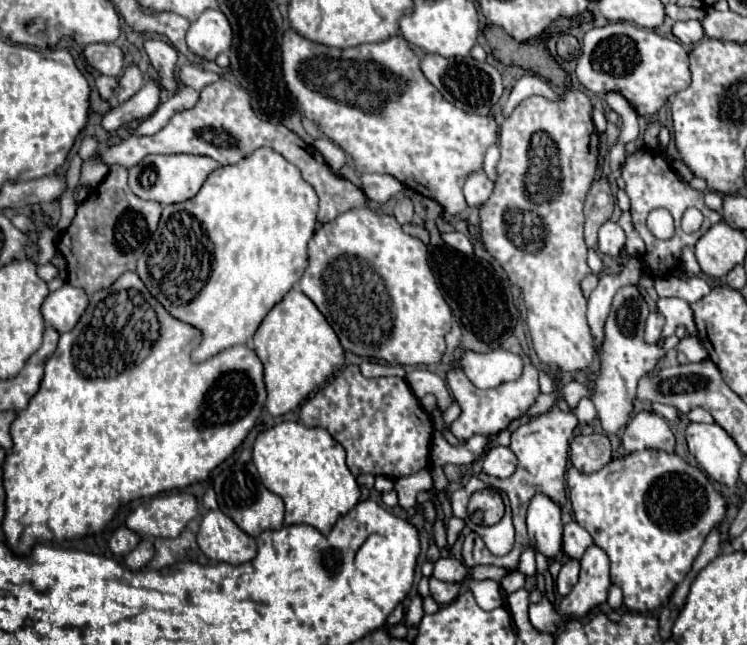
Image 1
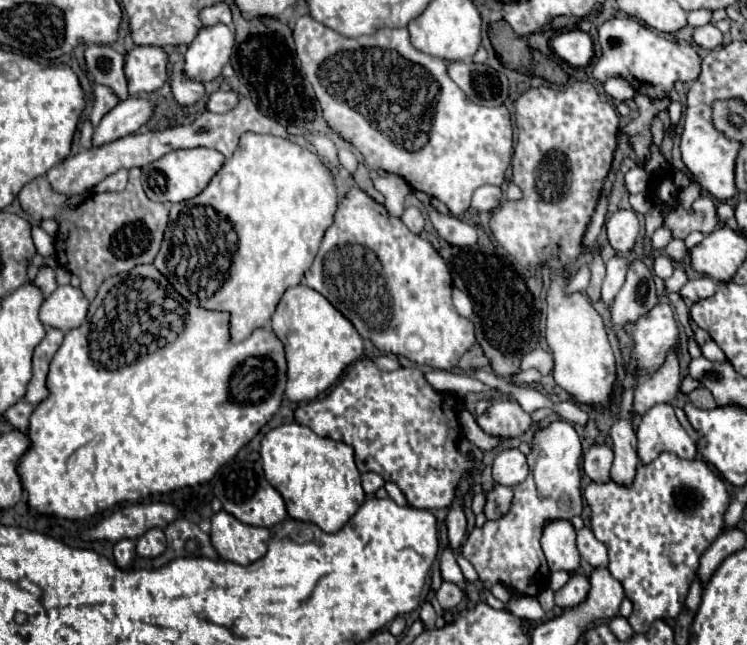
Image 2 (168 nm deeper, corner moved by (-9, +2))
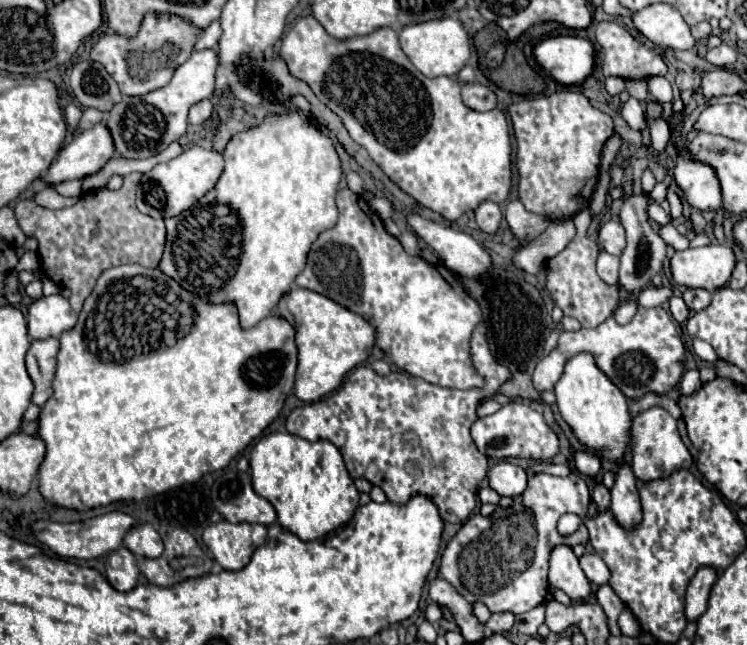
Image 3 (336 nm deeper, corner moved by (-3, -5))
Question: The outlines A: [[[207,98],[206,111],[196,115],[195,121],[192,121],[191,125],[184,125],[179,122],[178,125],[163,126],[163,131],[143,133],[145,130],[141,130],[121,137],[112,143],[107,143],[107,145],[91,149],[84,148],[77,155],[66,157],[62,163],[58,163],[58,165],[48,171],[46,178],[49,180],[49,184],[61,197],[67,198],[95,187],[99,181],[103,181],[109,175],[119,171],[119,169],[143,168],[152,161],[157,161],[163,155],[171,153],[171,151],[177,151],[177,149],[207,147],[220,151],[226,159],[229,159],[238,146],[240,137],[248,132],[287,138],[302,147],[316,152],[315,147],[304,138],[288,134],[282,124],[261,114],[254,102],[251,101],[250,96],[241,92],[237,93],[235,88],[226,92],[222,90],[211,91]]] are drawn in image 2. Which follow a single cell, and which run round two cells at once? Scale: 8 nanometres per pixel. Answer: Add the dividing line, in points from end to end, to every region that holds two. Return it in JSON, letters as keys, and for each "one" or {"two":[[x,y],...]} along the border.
{"A":{"two":[[242,94],[234,107],[226,112],[219,113],[206,110]]}}

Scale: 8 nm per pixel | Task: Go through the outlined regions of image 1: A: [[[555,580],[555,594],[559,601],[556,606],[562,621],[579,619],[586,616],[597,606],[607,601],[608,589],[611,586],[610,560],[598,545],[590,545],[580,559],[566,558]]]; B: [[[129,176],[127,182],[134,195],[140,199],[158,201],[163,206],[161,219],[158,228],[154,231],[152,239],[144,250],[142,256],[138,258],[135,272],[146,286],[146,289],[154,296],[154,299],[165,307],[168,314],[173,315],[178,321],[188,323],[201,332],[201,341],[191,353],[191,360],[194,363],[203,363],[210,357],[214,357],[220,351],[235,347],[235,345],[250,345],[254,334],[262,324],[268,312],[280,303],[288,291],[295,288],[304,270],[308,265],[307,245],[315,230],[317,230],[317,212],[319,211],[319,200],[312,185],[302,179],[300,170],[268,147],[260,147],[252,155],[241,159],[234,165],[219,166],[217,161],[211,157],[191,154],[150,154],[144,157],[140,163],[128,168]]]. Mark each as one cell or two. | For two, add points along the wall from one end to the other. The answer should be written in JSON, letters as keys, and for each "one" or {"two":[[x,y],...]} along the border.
{"A":{"two":[[579,560],[578,579],[569,592],[560,598]]},"B":{"two":[[218,165],[205,178],[201,187],[193,196],[181,202],[168,203],[163,206]]}}

